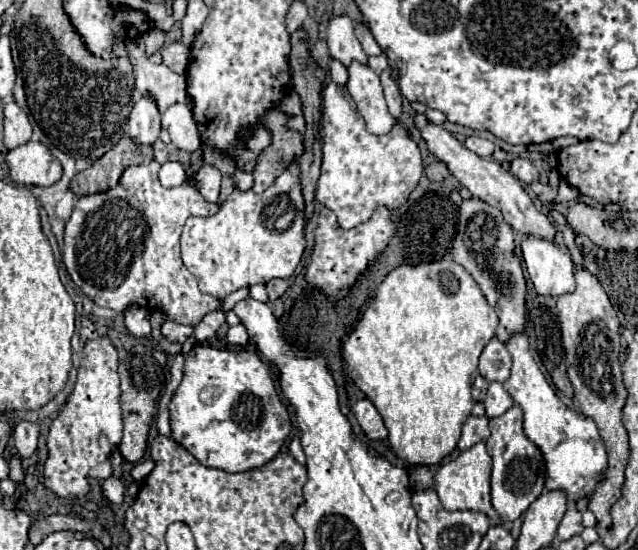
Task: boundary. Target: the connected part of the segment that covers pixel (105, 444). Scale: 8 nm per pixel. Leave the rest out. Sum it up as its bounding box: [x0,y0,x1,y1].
[45,337,123,497]

